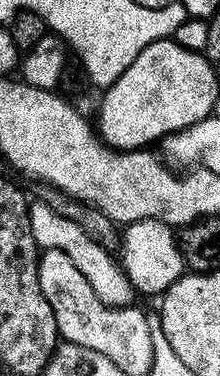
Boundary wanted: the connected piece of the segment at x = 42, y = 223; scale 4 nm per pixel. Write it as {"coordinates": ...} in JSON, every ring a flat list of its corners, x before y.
{"coordinates":[[42,202,32,203,30,209,29,222,36,245,43,250,56,248,64,252,73,261,73,266,81,270,85,282,93,286,93,294,97,294,101,302,105,302,111,308,126,308,134,301,131,299,136,299,137,293,124,274,123,265,108,249,102,248,96,240,89,238,89,234,85,234,85,230,81,230,77,222,63,217,60,212,54,212,49,205]]}

